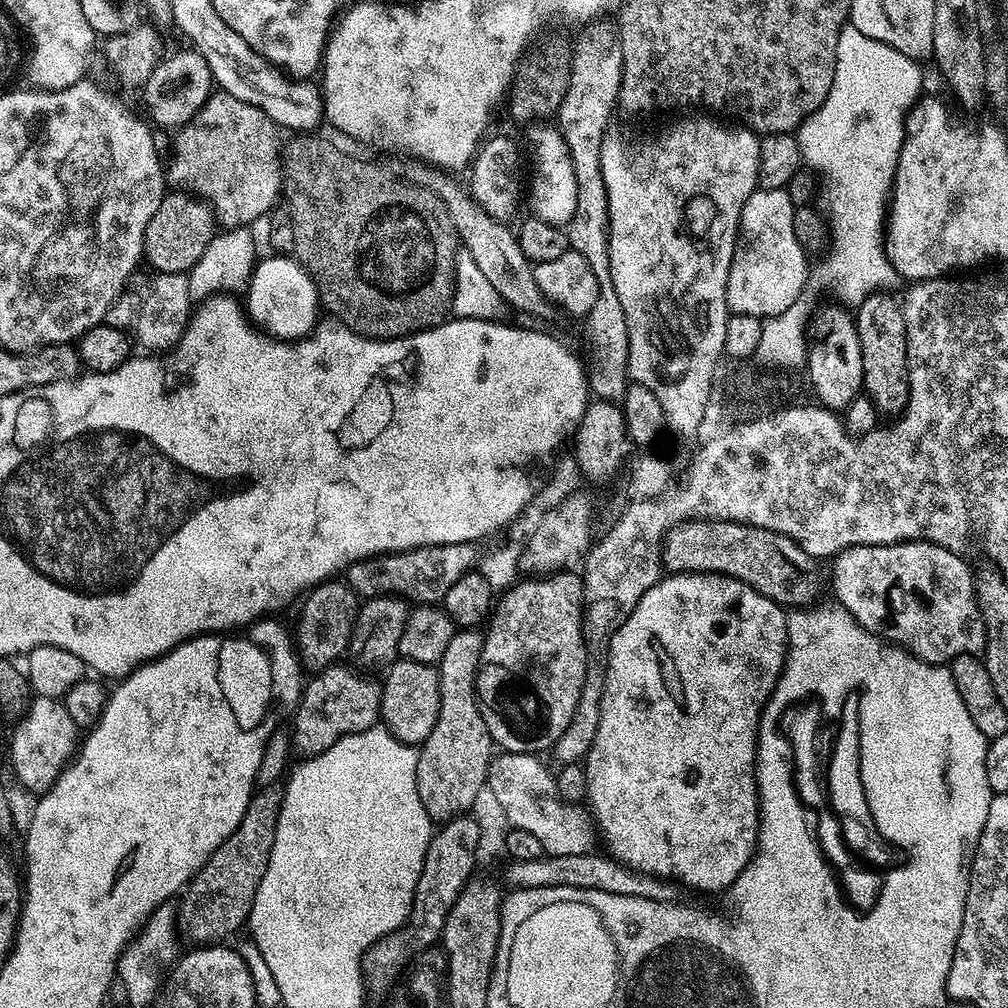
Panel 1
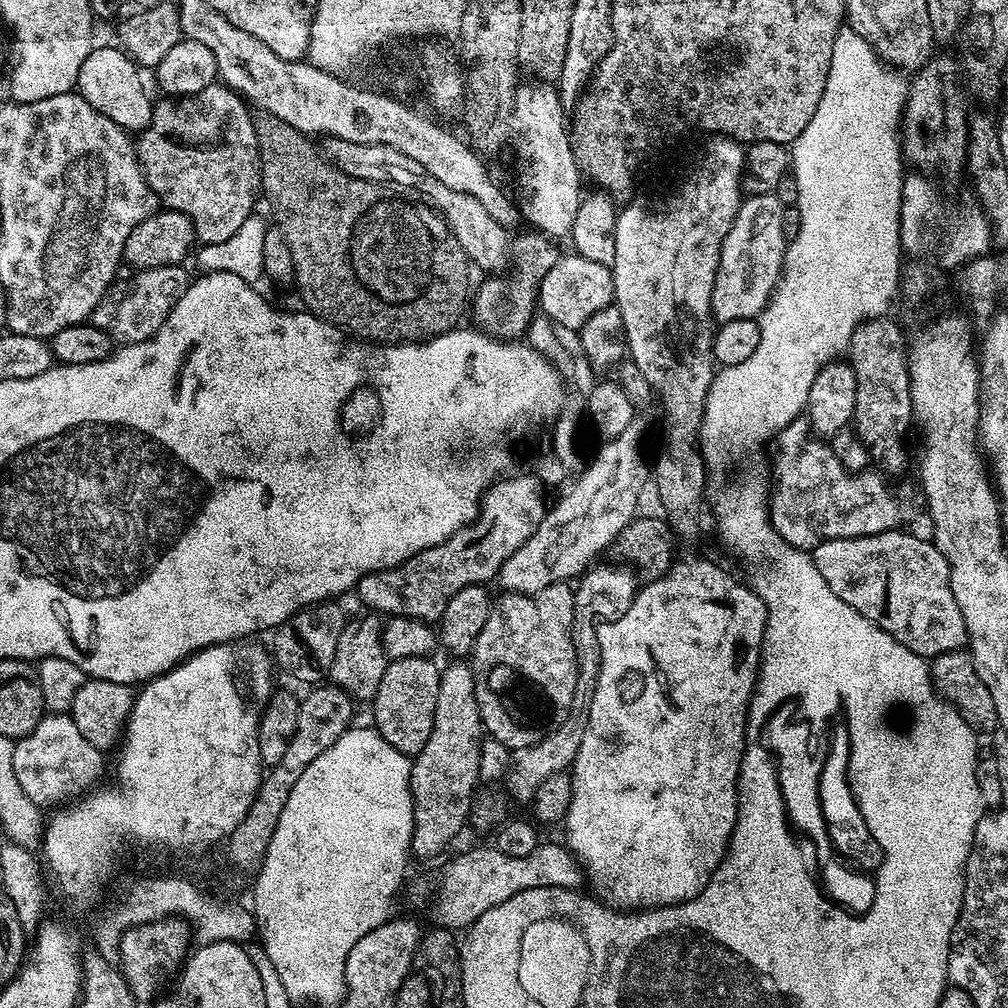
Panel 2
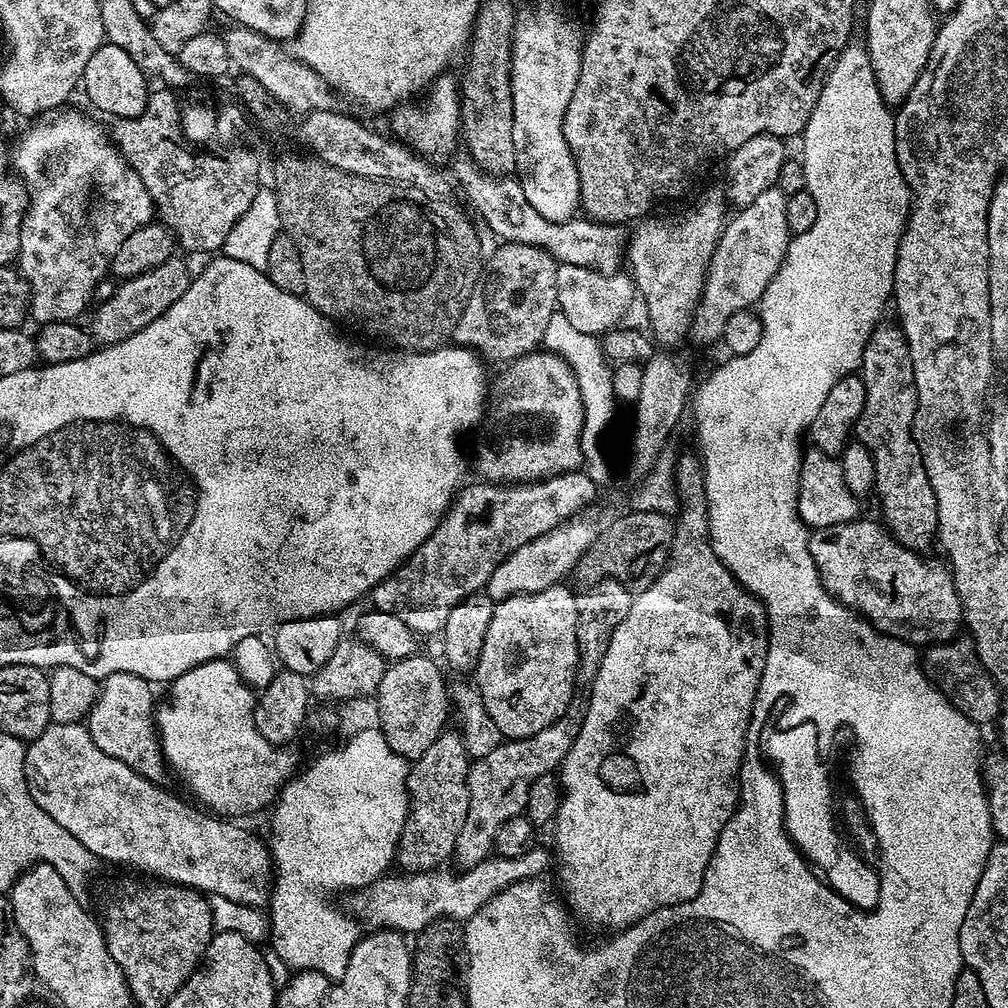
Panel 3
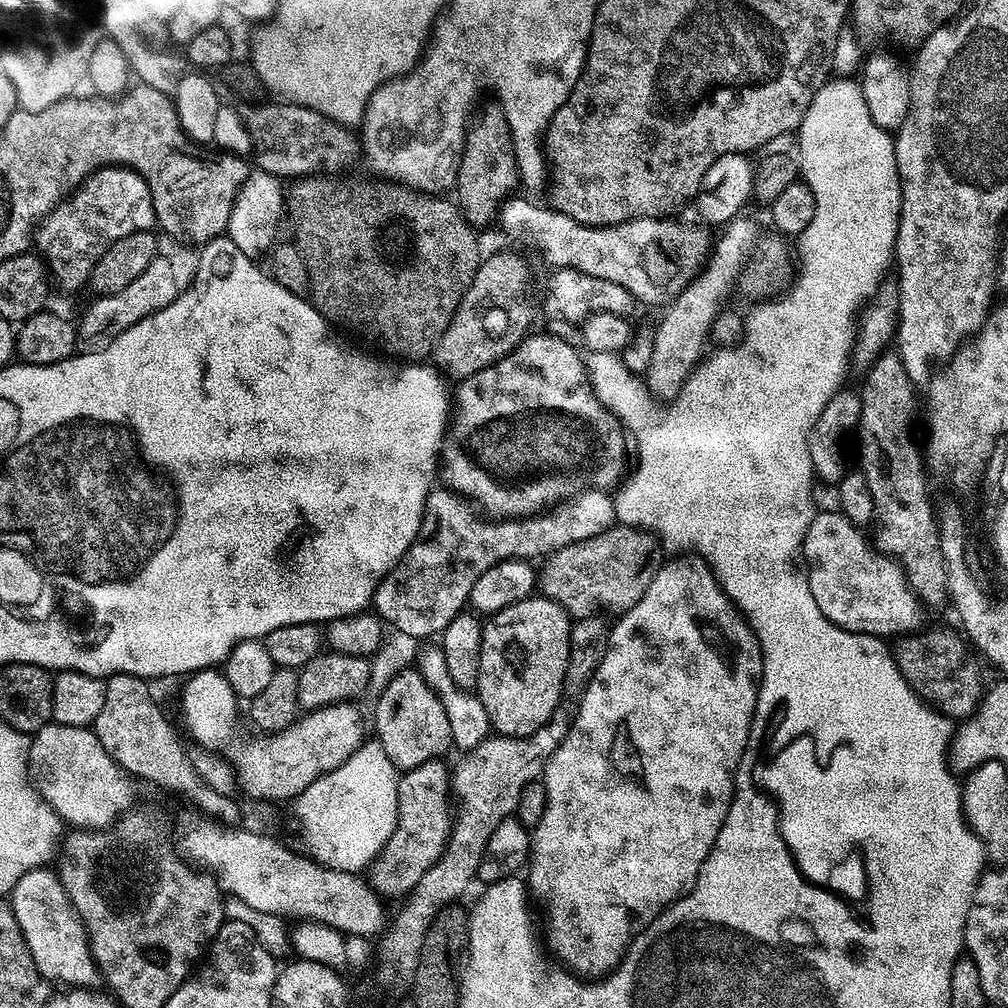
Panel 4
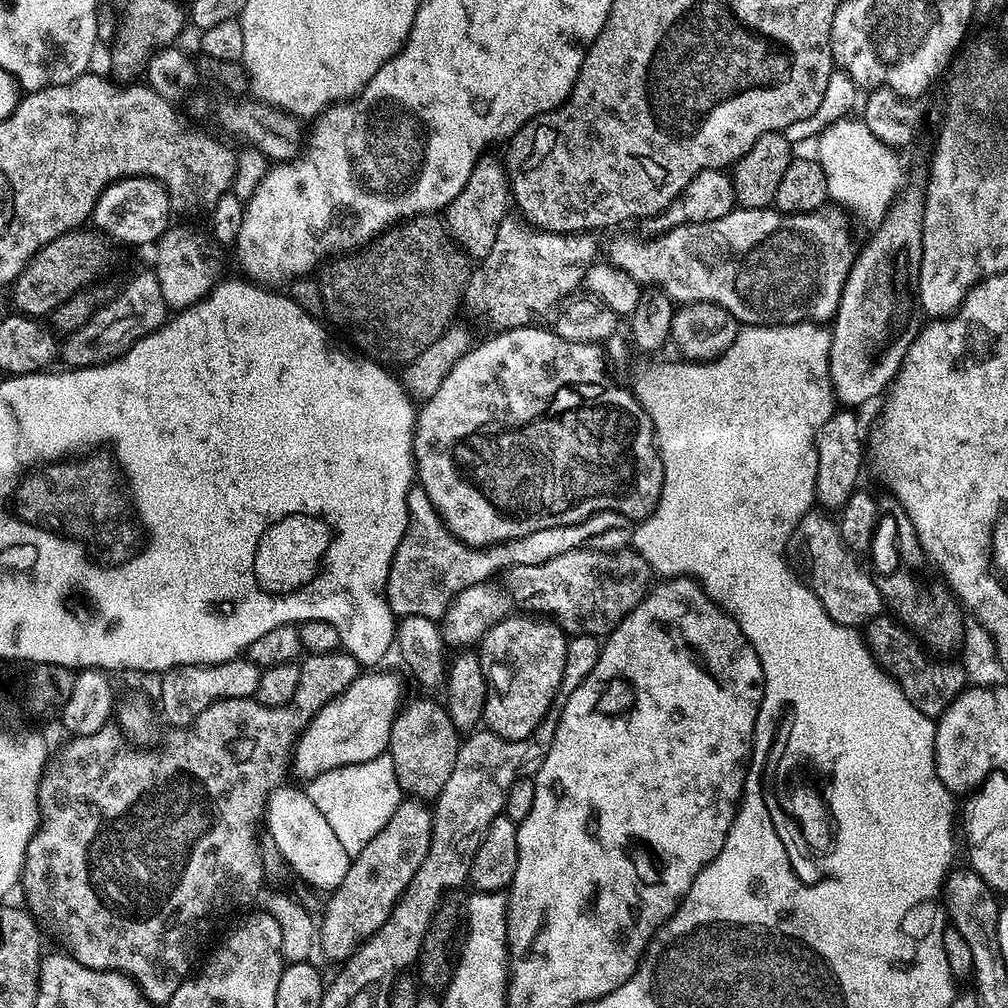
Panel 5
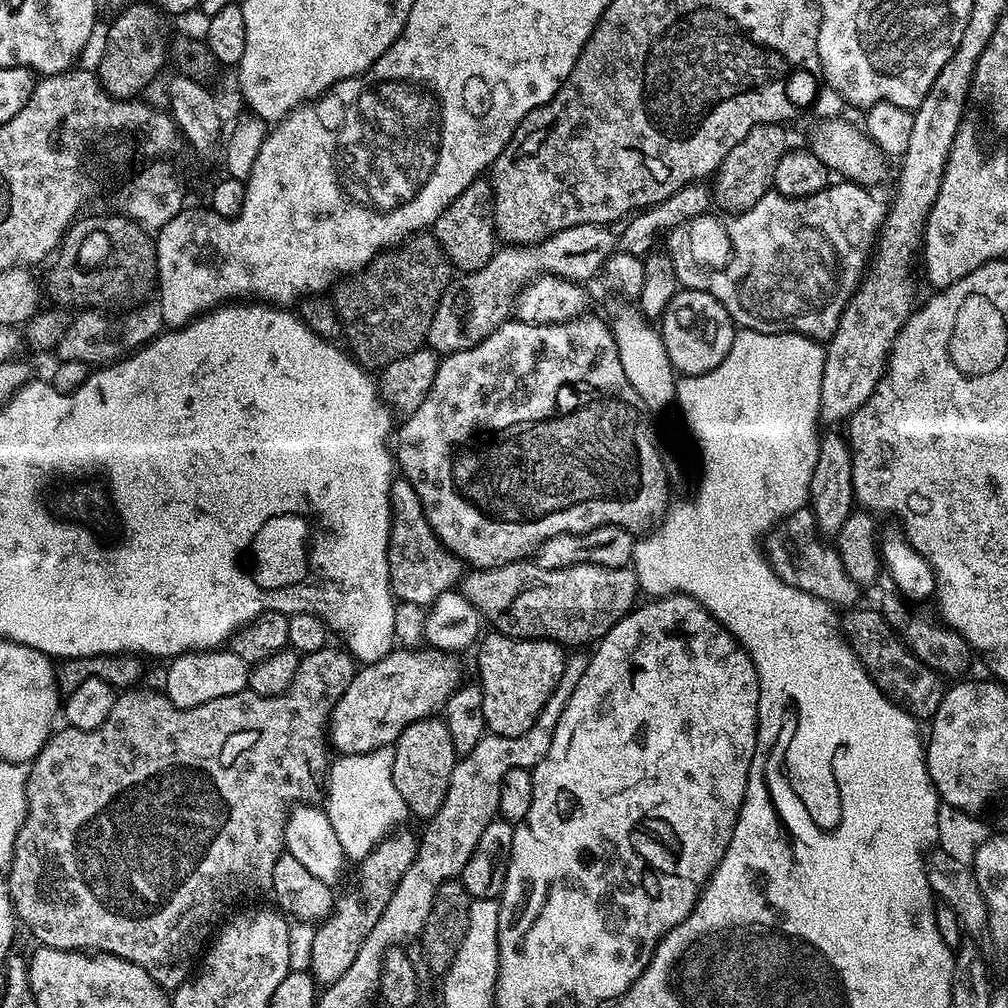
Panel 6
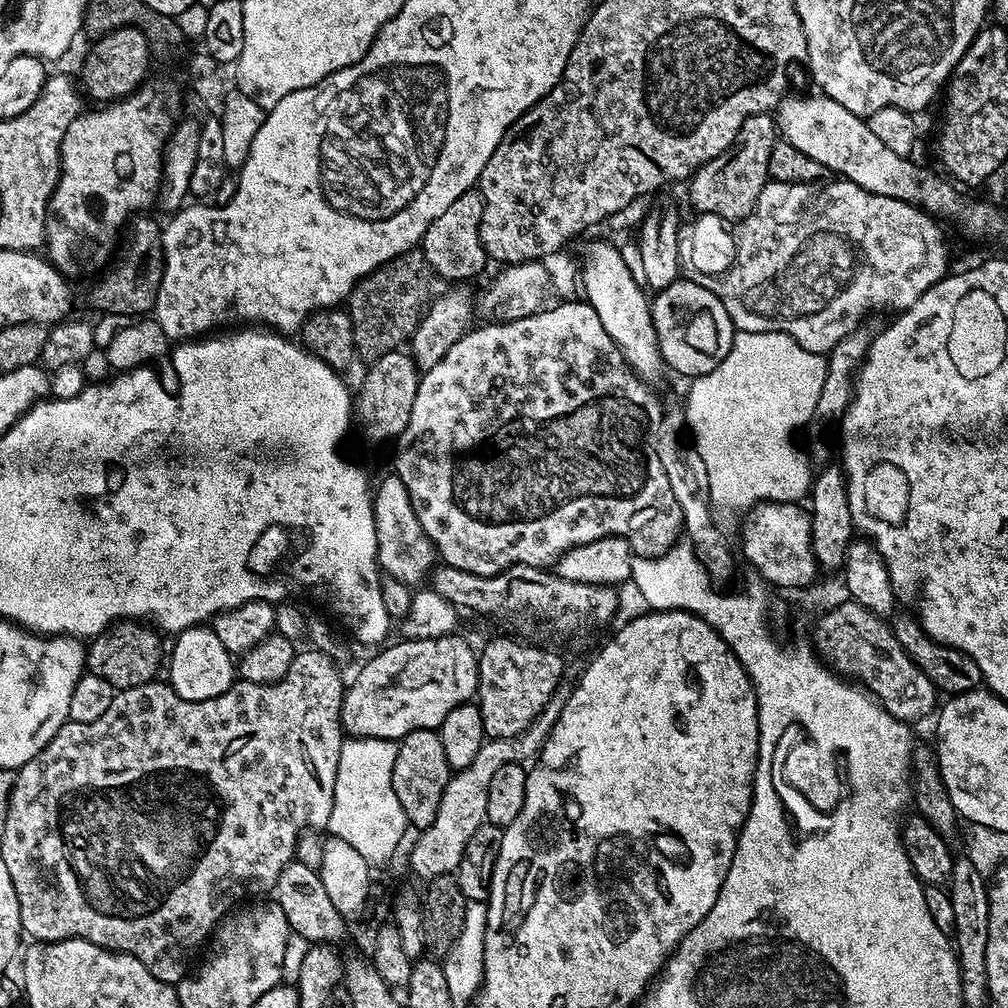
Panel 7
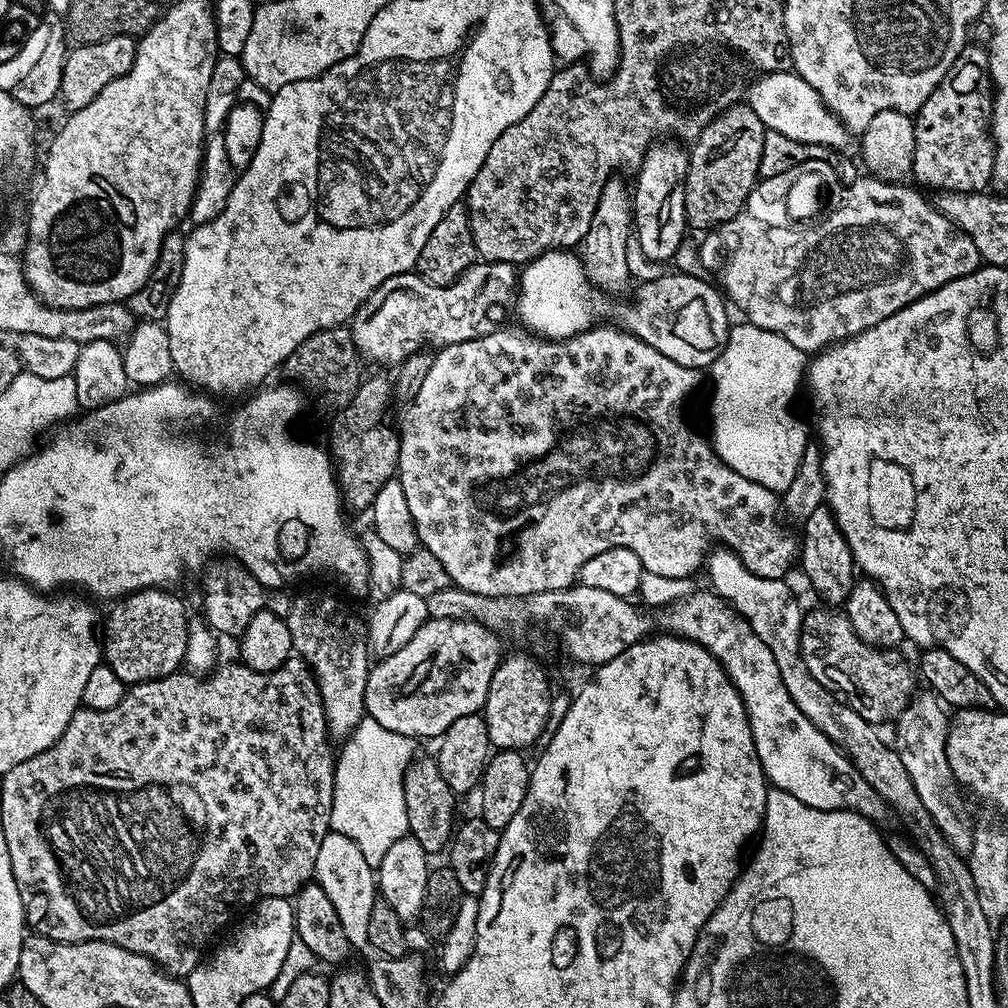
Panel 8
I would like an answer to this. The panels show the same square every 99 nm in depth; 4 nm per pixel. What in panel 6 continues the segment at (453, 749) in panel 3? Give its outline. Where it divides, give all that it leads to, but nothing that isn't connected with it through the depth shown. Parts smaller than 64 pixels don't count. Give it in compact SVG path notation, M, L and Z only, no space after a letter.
M405 826L397 827L388 833L379 844L366 854L356 865L356 881L352 889L335 901L335 908L327 917L319 921L314 934L314 947L310 953L312 959L311 973L317 985L327 986L338 982L342 974L354 963L358 950L362 950L362 942L370 930L374 930L374 922L382 918L382 910L386 910L390 898L394 898L394 890L398 890L398 882L402 882L402 874L410 870L410 862L414 862L418 847L417 833L412 833Z

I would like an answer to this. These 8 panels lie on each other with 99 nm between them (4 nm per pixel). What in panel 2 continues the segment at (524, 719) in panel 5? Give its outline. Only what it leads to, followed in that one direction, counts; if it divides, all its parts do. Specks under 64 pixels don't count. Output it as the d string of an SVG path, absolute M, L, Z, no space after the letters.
M567 583L551 584L541 592L508 592L501 600L495 601L488 619L488 627L482 630L484 640L512 640L512 648L508 648L508 656L500 656L500 660L508 660L508 664L516 664L516 668L524 668L532 680L540 680L548 692L552 692L552 700L560 704L560 708L571 709L576 704L576 677L578 675L578 657L574 639L574 625L578 619L576 613L576 596L568 589Z

